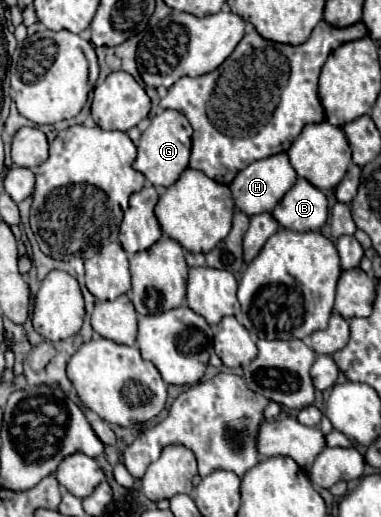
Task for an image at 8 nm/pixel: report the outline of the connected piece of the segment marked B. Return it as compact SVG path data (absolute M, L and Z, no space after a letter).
M299 178L295 186L283 196L283 202L275 206L273 218L293 232L319 230L329 216L329 204L321 190Z

